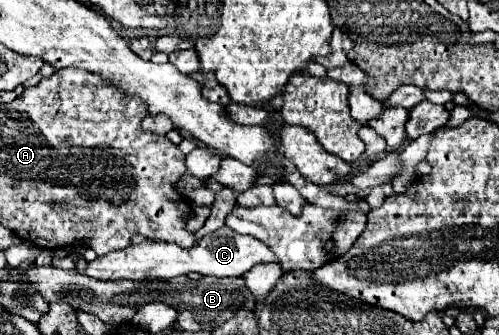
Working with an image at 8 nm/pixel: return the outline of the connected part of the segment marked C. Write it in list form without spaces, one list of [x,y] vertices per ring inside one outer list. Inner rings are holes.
[[[221,227],[219,231],[205,235],[199,241],[199,245],[193,247],[191,251],[183,251],[181,247],[165,241],[143,241],[139,245],[129,245],[123,251],[113,251],[97,257],[95,261],[89,261],[85,275],[99,281],[147,279],[147,277],[171,279],[171,277],[189,275],[189,273],[201,273],[201,275],[213,275],[213,277],[241,277],[253,265],[259,265],[259,263],[279,263],[279,259],[259,239],[237,235],[235,231],[229,231],[229,227]]]

